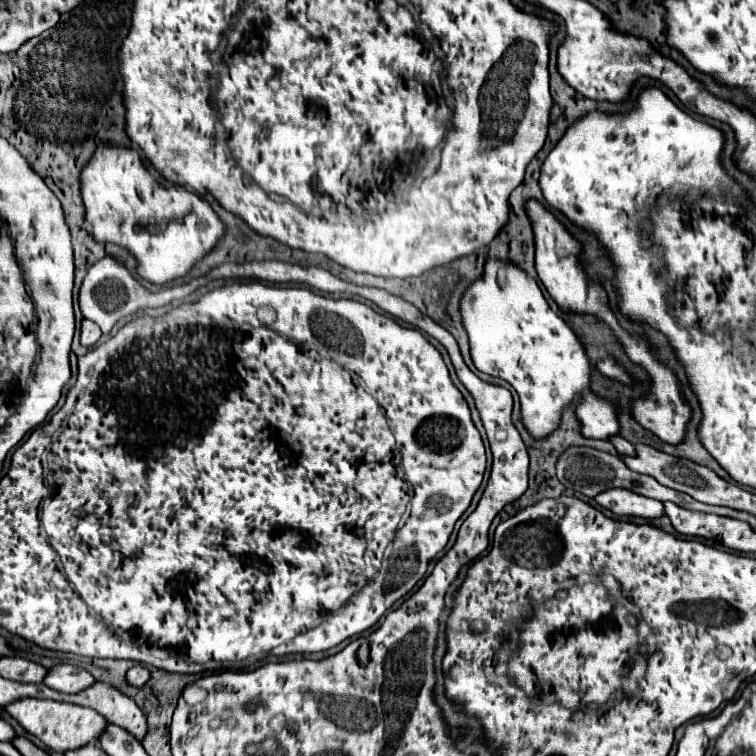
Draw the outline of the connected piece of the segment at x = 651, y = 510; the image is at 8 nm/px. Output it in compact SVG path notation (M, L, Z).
M613 489L613 491L603 491L595 497L595 501L603 507L609 509L615 515L621 517L641 517L641 519L657 519L663 517L665 509L663 503L637 495L627 489Z

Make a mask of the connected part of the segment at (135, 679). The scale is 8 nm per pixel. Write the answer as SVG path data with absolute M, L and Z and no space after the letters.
M135 665L135 667L131 667L131 669L127 671L127 683L129 683L129 685L141 687L141 685L145 685L147 681L149 681L149 671L147 671L145 667Z

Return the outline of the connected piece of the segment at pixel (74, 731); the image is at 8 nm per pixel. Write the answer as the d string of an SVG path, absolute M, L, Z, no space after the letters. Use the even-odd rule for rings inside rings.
M19 699L5 709L27 733L35 735L49 749L53 749L57 753L65 753L65 751L77 749L81 745L87 745L91 741L97 741L107 727L107 721L93 709L69 705L69 703L57 703L57 701L49 701L49 699Z

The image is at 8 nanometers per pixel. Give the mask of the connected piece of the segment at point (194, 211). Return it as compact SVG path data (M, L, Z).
M101 143L93 153L89 163L81 171L81 199L85 205L85 225L89 235L97 243L115 243L133 253L137 261L137 273L149 283L163 285L173 279L183 277L193 269L193 265L211 253L215 245L225 235L227 227L219 215L211 209L209 201L195 199L195 193L183 187L163 187L155 177L145 169L139 153L129 147L117 147L111 143Z

